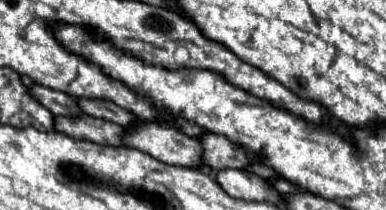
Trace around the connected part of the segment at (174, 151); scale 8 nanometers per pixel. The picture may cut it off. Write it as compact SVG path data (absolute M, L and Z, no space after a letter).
M138 120L136 128L126 132L124 144L148 152L156 160L170 166L202 166L202 146L196 138L182 134L176 128L162 128L156 122Z

